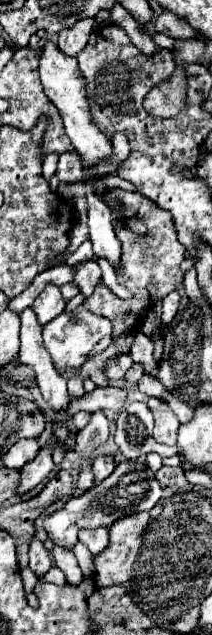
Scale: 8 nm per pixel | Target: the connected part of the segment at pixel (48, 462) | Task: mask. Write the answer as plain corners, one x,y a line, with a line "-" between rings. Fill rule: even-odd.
51,436
51,440
39,450
39,454
35,456
35,460
27,462
27,466
23,466
19,472
21,472
21,484
19,484
19,494
35,488
39,482
43,482
49,472
53,470
53,460
51,460
51,452
55,448
55,436

